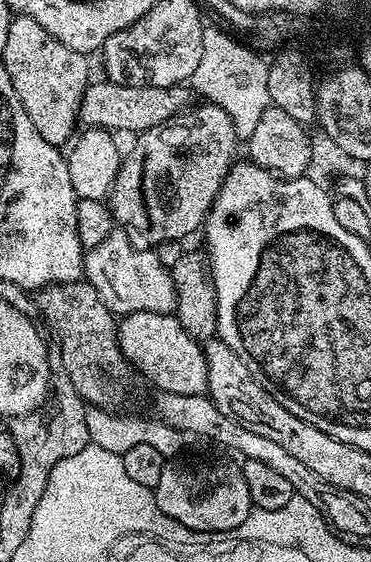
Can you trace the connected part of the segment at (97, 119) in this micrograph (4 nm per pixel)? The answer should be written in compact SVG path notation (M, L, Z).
M101 79L98 85L97 82L90 84L85 90L81 100L79 121L85 127L108 131L118 129L121 133L140 135L146 129L164 125L186 112L185 89L184 84L171 87L143 87L142 85L114 85L108 79Z

